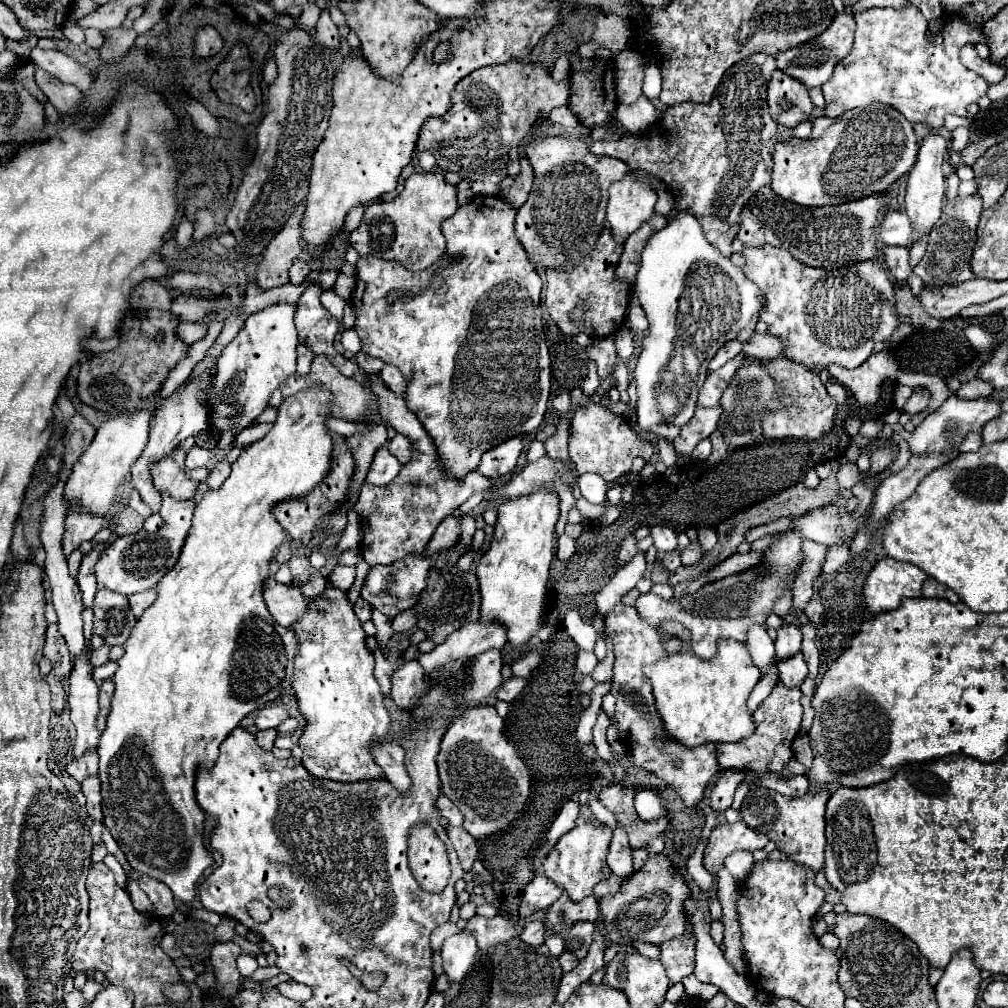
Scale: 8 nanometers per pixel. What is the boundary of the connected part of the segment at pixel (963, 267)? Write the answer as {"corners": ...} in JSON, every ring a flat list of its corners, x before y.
{"corners":[[978,195,956,197,952,203,944,205,938,225,934,225,934,229,930,231,926,255,914,267,914,273,924,281,926,287,972,279,972,271,968,263,972,257,972,247,976,243,976,225,980,221,980,213,982,213,982,199]]}

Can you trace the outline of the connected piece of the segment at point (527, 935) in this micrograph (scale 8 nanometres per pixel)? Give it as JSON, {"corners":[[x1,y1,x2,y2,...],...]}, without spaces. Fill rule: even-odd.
{"corners":[[534,919,526,925,526,929,522,931,520,939,526,941,528,945,542,945,544,943,544,935,546,935,546,925,544,925,544,919]]}

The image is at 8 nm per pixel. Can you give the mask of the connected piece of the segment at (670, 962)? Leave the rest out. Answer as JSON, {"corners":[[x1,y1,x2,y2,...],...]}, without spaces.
{"corners":[[686,929,680,937,668,939,660,945,660,961,666,969,666,975,670,979,670,983,678,983,684,977,692,975,694,969,694,937,692,931]]}

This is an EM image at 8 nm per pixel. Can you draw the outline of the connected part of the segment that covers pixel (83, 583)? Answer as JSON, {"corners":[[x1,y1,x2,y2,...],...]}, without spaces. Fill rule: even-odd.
{"corners":[[92,549,90,553,86,553,84,559,82,559,78,577,76,577,80,591,82,591,82,601,84,601,86,607,92,607,94,593,98,591,98,583,96,583,96,577,94,577,94,565,96,565,98,557,100,557,100,549]]}

